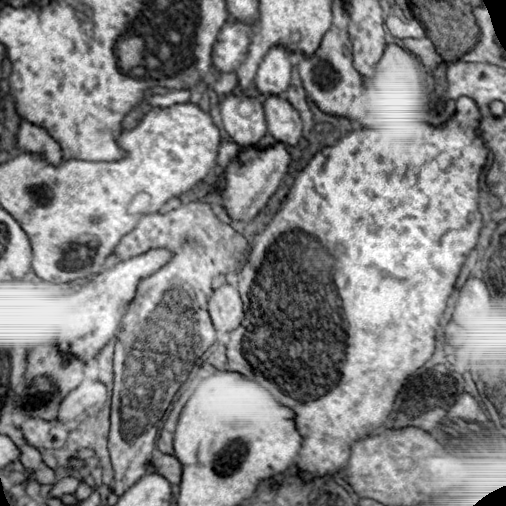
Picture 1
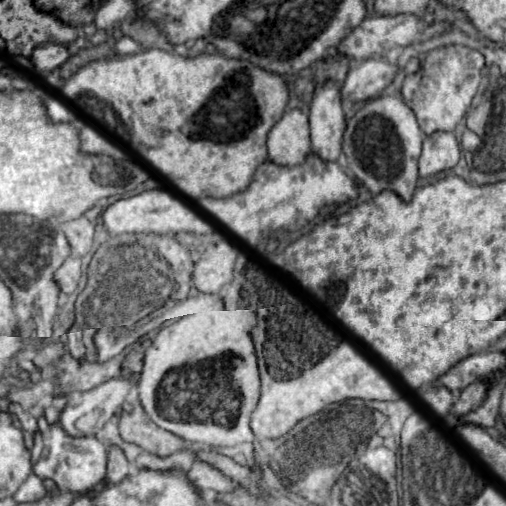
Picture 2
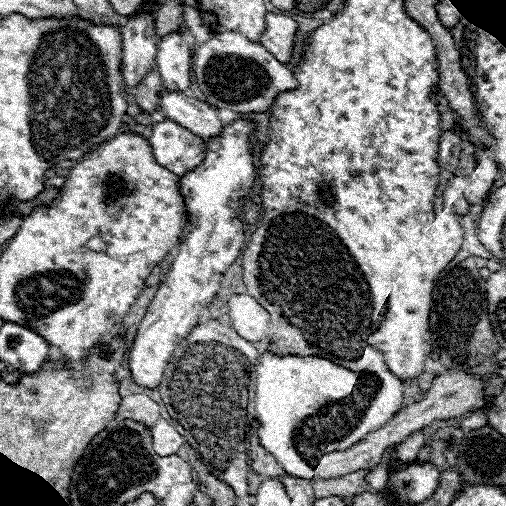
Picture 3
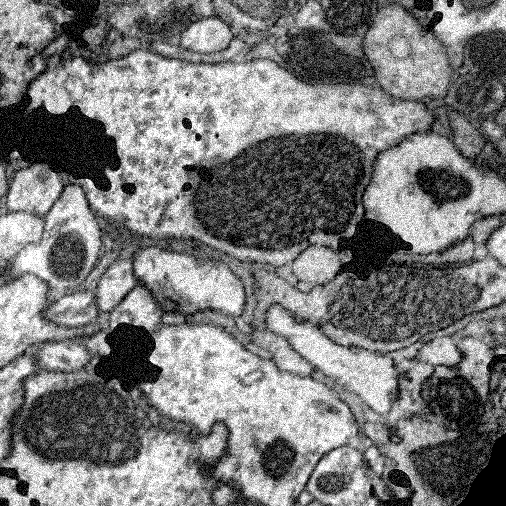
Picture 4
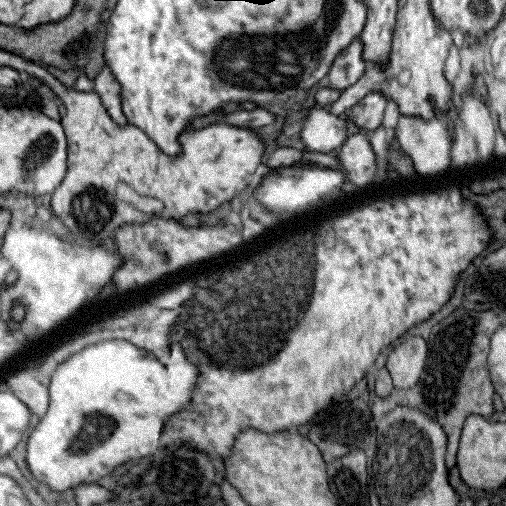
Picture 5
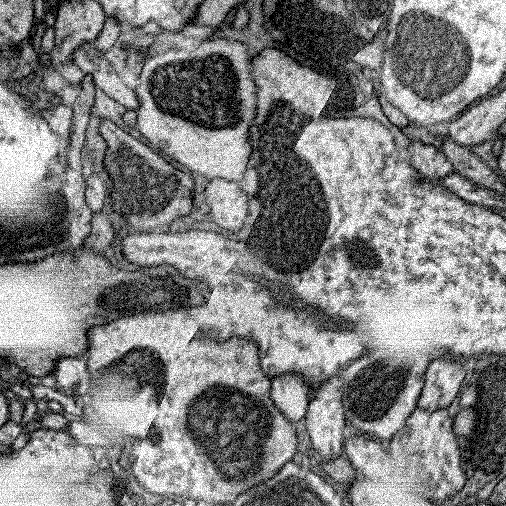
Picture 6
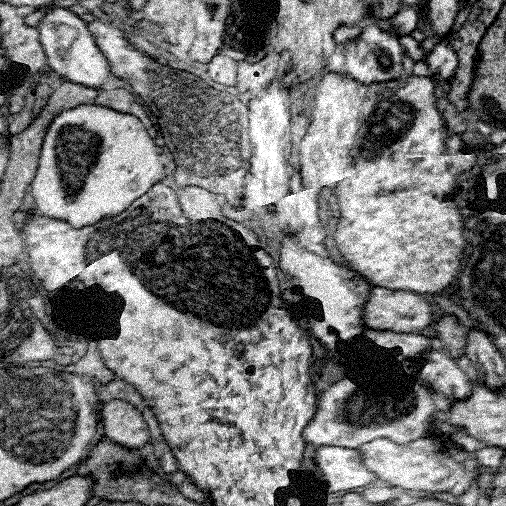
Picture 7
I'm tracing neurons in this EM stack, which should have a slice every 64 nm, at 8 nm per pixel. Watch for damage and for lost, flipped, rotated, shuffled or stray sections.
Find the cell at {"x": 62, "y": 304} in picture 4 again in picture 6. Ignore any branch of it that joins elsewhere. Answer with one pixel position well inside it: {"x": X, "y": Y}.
{"x": 368, "y": 456}

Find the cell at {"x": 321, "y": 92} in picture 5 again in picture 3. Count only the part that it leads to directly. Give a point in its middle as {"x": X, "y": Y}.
{"x": 147, "y": 92}

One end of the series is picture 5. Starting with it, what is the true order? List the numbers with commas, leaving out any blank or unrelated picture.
5, 1, 4, 7, 3, 2, 6

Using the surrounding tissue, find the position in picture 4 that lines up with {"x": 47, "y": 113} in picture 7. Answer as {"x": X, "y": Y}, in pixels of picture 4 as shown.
{"x": 484, "y": 184}

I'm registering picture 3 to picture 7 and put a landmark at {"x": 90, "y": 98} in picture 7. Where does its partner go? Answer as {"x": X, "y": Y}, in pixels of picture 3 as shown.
{"x": 282, "y": 482}

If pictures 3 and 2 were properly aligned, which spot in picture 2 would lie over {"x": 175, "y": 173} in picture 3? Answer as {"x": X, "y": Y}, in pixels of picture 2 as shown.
{"x": 266, "y": 154}

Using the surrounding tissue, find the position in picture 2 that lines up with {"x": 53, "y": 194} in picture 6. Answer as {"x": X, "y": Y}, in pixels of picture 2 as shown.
{"x": 32, "y": 272}

